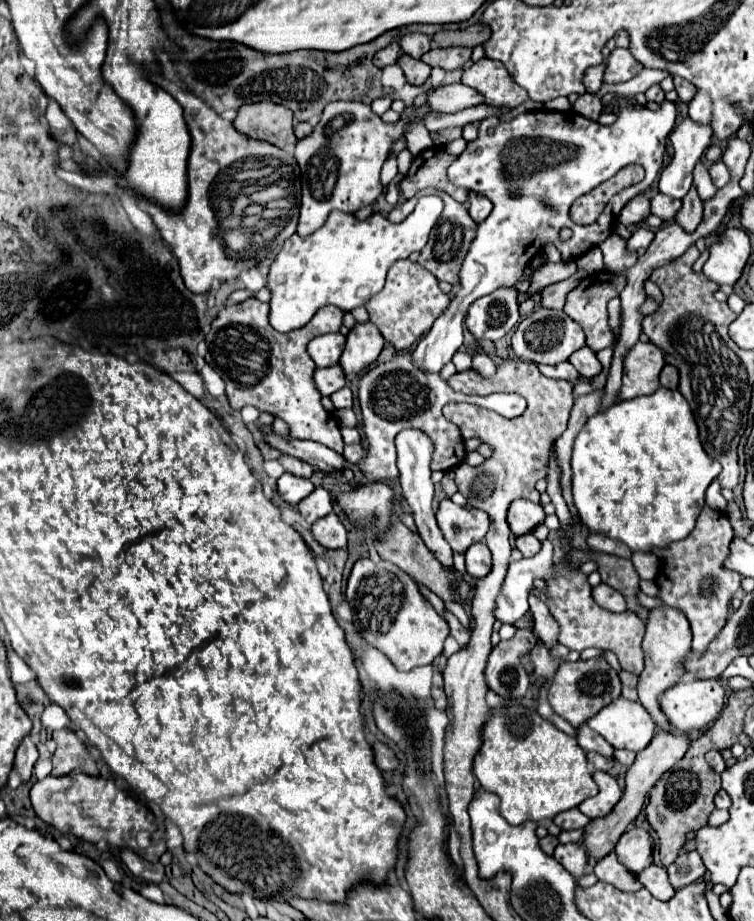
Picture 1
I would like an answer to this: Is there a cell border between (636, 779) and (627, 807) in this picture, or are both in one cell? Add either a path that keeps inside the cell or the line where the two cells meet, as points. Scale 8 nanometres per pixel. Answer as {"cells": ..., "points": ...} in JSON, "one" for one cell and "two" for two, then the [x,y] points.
{"cells":"one","points":[[633,793]]}

